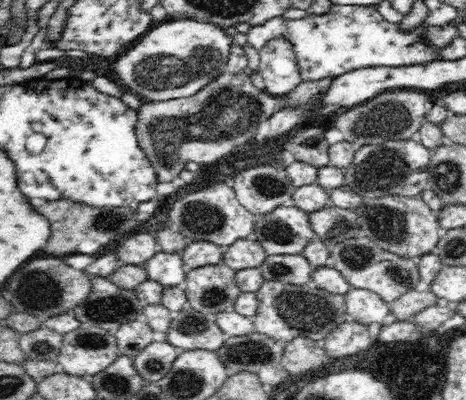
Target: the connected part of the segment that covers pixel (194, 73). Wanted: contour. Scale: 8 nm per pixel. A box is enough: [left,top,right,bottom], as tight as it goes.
[115,18,233,102]

